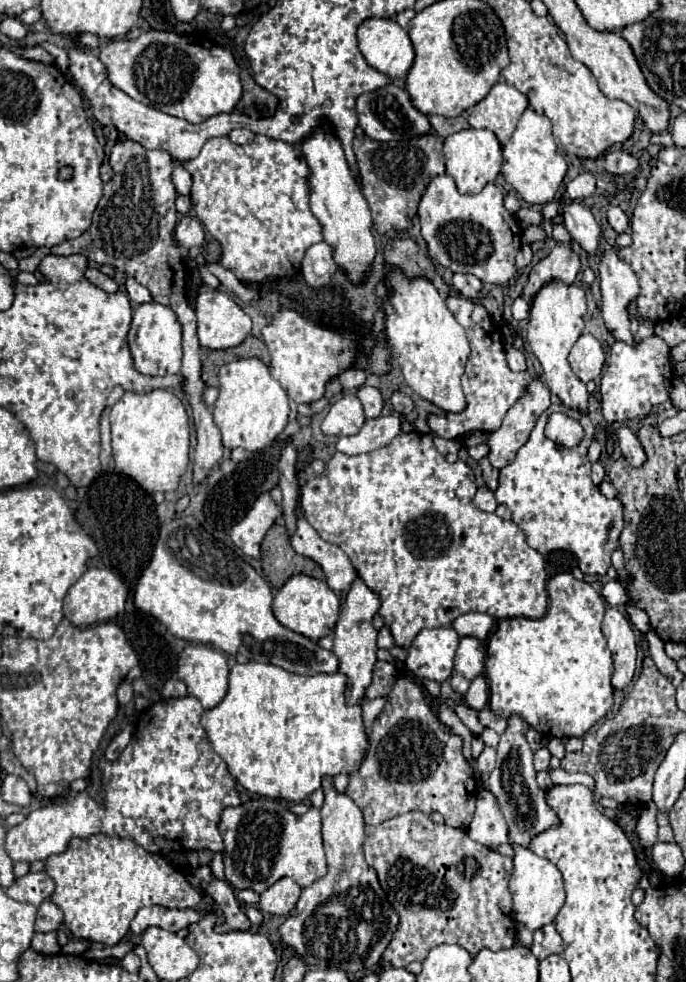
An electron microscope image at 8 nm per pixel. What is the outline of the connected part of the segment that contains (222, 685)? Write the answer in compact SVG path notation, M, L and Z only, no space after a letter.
M187 645L177 661L177 675L185 681L189 695L197 697L205 709L215 707L227 693L230 667L227 657L209 645Z

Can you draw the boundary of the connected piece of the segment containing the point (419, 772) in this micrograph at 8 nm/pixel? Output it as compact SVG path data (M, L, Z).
M411 675L399 677L393 689L389 691L387 705L373 723L367 757L361 763L361 767L351 773L345 791L357 803L357 807L361 807L367 825L379 825L395 815L409 811L423 811L427 815L439 811L449 827L457 827L457 829L469 827L475 813L473 769L469 761L463 757L461 737L453 735L443 723L439 723L435 711L431 709L433 709L431 697L425 693L425 689L419 683L415 683Z

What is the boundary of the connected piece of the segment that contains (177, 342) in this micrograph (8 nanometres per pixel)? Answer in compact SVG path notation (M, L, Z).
M143 303L135 309L131 329L127 335L129 351L133 355L133 365L143 375L173 375L181 369L183 349L181 349L181 325L177 323L177 315L169 311L169 307L161 303Z

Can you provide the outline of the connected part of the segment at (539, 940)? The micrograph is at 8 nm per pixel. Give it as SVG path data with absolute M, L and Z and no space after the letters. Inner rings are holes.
M545 925L541 929L535 931L535 937L533 937L533 945L531 945L531 951L533 955L541 961L553 953L563 953L565 945L563 945L563 939L561 935L557 933L555 925Z

